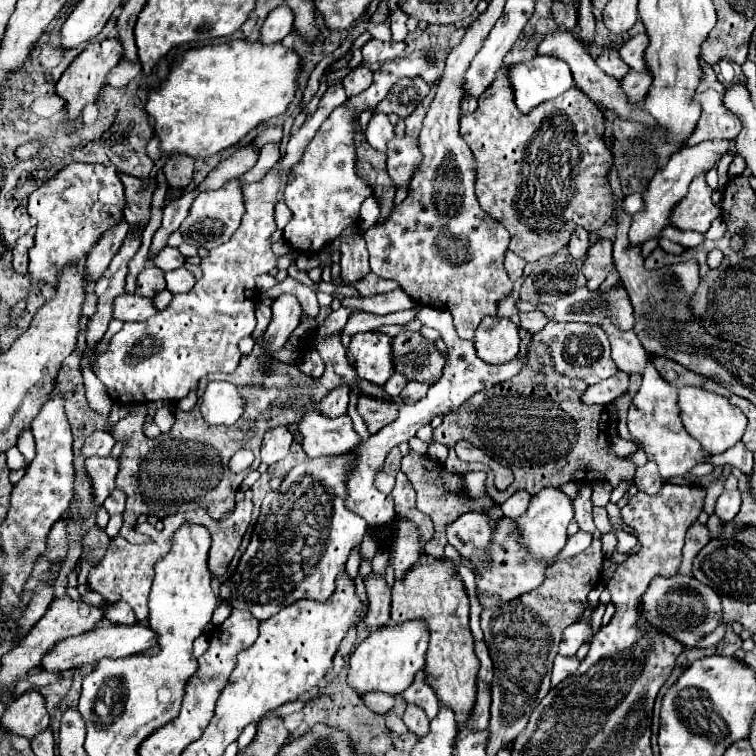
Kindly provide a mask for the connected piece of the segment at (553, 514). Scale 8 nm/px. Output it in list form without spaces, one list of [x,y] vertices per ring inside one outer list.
[[[545,488],[543,492],[531,498],[527,512],[515,518],[515,528],[519,532],[519,544],[523,544],[523,548],[529,548],[535,560],[539,558],[539,562],[551,562],[555,560],[555,556],[563,550],[567,542],[567,526],[571,520],[573,520],[571,500],[557,488]]]

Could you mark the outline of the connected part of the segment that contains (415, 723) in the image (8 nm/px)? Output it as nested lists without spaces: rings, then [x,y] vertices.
[[[407,704],[405,714],[403,714],[403,722],[407,724],[409,730],[413,730],[417,736],[425,736],[429,732],[429,720],[425,716],[425,712],[415,706],[415,704]]]

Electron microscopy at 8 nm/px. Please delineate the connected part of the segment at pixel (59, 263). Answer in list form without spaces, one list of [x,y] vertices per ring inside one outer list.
[[[69,164],[29,194],[27,212],[37,220],[35,246],[29,250],[29,276],[57,284],[57,274],[69,260],[85,260],[103,232],[123,218],[123,184],[113,166]]]

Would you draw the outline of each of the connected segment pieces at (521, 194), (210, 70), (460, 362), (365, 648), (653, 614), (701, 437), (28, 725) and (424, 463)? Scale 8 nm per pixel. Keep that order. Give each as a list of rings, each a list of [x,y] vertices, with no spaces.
[[[501,70],[499,76],[495,78],[495,82],[491,84],[491,88],[487,88],[487,92],[483,92],[483,96],[479,98],[479,108],[473,114],[461,118],[461,136],[469,144],[471,152],[477,158],[477,184],[475,184],[475,192],[477,192],[479,206],[491,218],[495,218],[497,222],[501,222],[507,228],[507,232],[511,234],[511,244],[509,244],[509,250],[511,252],[515,252],[517,256],[521,256],[527,262],[537,262],[539,258],[551,256],[551,254],[559,252],[563,246],[567,246],[571,234],[577,228],[585,228],[587,232],[597,232],[607,220],[613,218],[613,212],[615,212],[615,206],[617,204],[615,204],[615,196],[613,196],[613,190],[611,190],[609,180],[607,180],[607,172],[611,168],[613,156],[611,156],[607,144],[603,142],[603,134],[605,134],[605,118],[603,118],[603,114],[597,110],[597,106],[579,88],[567,90],[565,92],[565,98],[555,98],[555,104],[541,104],[539,108],[533,108],[533,112],[521,114],[517,110],[515,102],[513,102],[513,92],[511,92],[509,78],[507,78],[507,72],[505,70]]]
[[[281,4],[265,18],[261,26],[261,42],[247,40],[231,40],[223,44],[211,44],[201,48],[189,48],[181,54],[179,62],[171,66],[169,76],[149,92],[145,112],[153,120],[153,130],[161,142],[161,152],[167,156],[185,154],[191,158],[207,158],[213,156],[233,144],[237,144],[249,130],[257,124],[279,116],[287,110],[289,102],[295,98],[297,78],[299,78],[299,56],[281,44],[281,40],[293,32],[293,12],[287,4]]]
[[[421,306],[417,320],[421,320],[425,326],[437,328],[443,334],[443,342],[447,346],[447,364],[443,370],[443,376],[439,382],[435,382],[427,396],[421,398],[415,404],[403,404],[399,410],[399,416],[393,424],[387,424],[385,428],[381,428],[377,434],[369,436],[369,440],[361,442],[355,448],[355,460],[351,464],[351,470],[347,472],[347,508],[355,510],[361,518],[367,520],[367,524],[371,528],[379,528],[379,526],[387,526],[393,522],[395,518],[395,510],[393,510],[393,500],[389,494],[383,494],[375,488],[373,480],[375,480],[375,472],[379,472],[383,468],[383,462],[389,454],[389,450],[401,442],[407,442],[415,436],[415,432],[425,426],[431,424],[431,420],[435,416],[445,416],[449,412],[453,412],[455,408],[459,408],[465,400],[469,400],[473,394],[491,388],[499,382],[509,380],[513,374],[519,374],[519,370],[523,368],[523,364],[527,362],[527,356],[523,358],[523,362],[507,362],[501,366],[491,366],[485,364],[483,360],[479,360],[477,352],[475,352],[475,344],[471,340],[461,340],[453,328],[453,318],[447,310],[443,308],[431,308],[431,306]]]
[[[411,620],[391,628],[373,630],[351,654],[347,682],[359,694],[367,692],[385,692],[385,694],[401,694],[413,682],[415,674],[425,666],[425,652],[429,644],[427,624],[421,620]]]
[[[677,574],[673,578],[655,578],[647,592],[643,594],[643,610],[641,618],[653,626],[657,626],[661,632],[673,636],[677,642],[681,642],[687,648],[693,648],[699,638],[713,632],[719,626],[721,620],[721,600],[713,592],[713,588],[707,588],[705,584],[699,584],[699,580],[691,576]]]
[[[685,386],[679,390],[679,412],[685,424],[685,430],[695,440],[699,440],[699,444],[703,446],[703,452],[707,454],[723,454],[725,450],[729,450],[735,442],[741,440],[747,426],[747,416],[737,406],[733,406],[727,398],[705,392],[701,388]]]
[[[29,690],[7,706],[1,718],[1,730],[23,736],[27,740],[49,728],[49,714],[45,710],[45,700],[39,692]]]
[[[409,450],[409,454],[403,456],[403,460],[401,460],[401,470],[407,474],[407,478],[411,480],[413,488],[417,492],[419,512],[427,514],[433,520],[435,536],[433,536],[433,540],[429,540],[425,544],[425,554],[429,554],[433,558],[445,558],[445,552],[443,552],[443,548],[447,544],[445,528],[447,528],[447,524],[451,524],[451,520],[457,520],[459,516],[463,516],[467,512],[487,514],[491,508],[495,508],[495,502],[491,498],[471,498],[463,488],[461,476],[455,476],[455,474],[447,472],[443,464],[431,460],[427,454],[419,454],[415,450]]]

